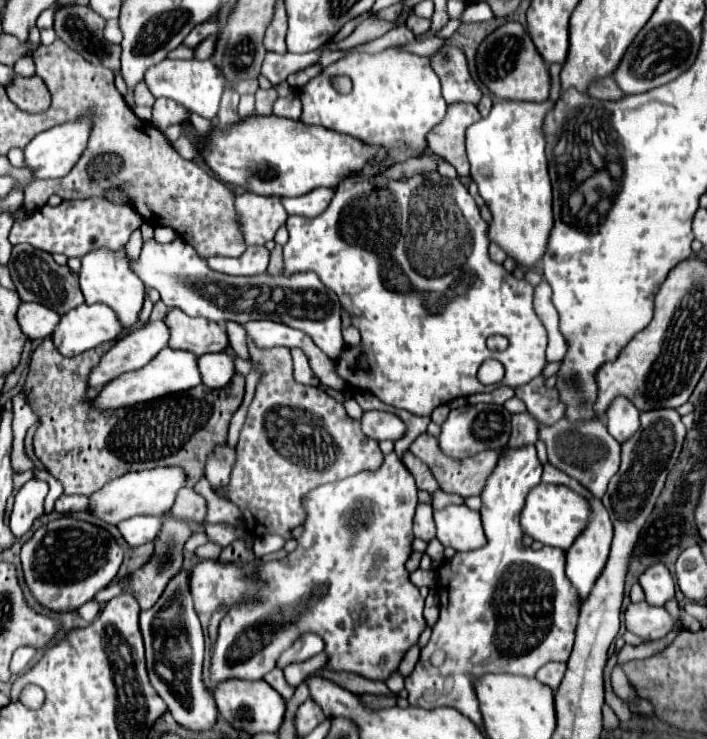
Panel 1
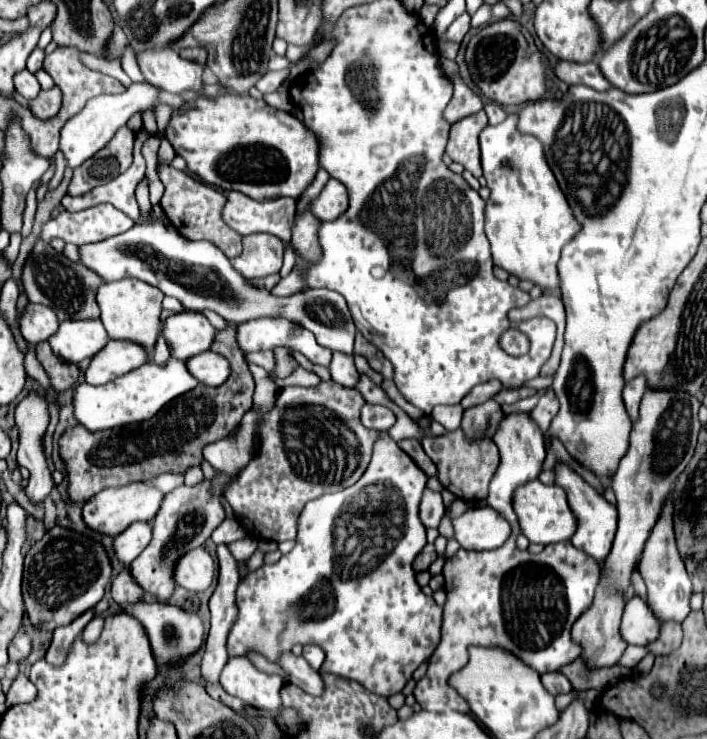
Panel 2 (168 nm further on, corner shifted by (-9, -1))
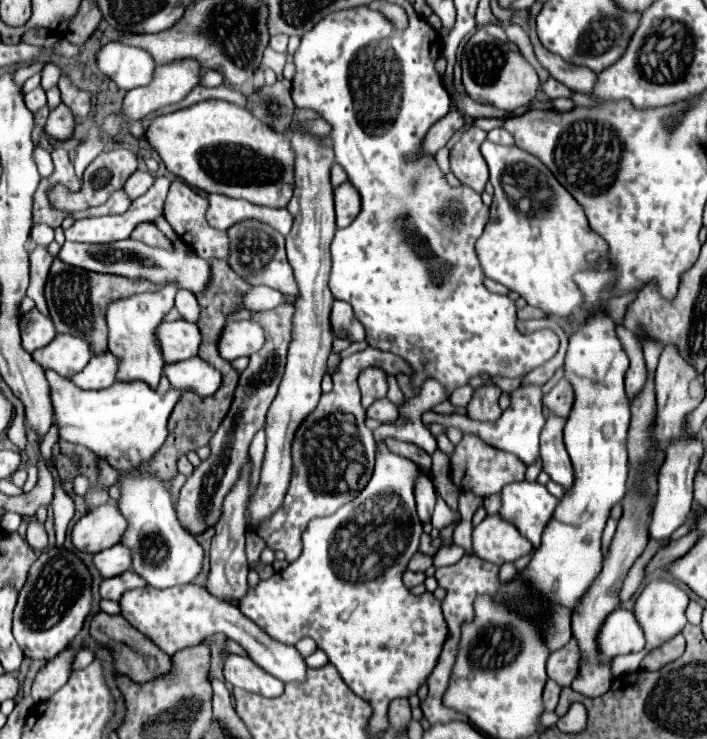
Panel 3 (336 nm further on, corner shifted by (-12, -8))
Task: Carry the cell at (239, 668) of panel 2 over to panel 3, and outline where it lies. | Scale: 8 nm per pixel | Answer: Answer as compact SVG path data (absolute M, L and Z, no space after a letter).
M228 653L224 657L224 677L232 687L260 693L264 697L280 697L280 693L284 693L284 683L280 679L266 673L244 655Z

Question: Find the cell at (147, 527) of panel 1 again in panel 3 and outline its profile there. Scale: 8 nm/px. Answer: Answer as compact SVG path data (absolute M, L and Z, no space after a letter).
M114 545L112 549L104 549L92 557L94 567L102 577L116 577L132 567L132 557L128 553L128 547Z

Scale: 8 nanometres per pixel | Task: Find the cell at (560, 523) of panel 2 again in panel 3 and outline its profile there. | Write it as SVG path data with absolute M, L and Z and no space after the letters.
M508 483L502 491L502 507L498 515L504 521L516 525L516 529L534 545L540 545L542 531L550 521L558 499L548 493L548 489L540 483Z

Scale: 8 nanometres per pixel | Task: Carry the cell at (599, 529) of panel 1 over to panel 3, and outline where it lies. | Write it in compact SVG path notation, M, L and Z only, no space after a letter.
M550 415L540 433L540 459L544 471L550 475L554 483L560 483L564 489L572 485L572 463L568 461L568 453L562 443L562 429L566 425L566 417Z

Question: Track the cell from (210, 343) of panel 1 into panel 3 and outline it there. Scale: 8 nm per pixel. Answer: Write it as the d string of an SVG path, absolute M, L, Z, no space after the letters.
M162 321L162 325L156 327L156 341L164 363L184 361L198 355L200 329L190 321Z

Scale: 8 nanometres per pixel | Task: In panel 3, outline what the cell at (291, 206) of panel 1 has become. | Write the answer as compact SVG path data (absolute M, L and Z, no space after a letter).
M350 181L334 189L334 203L336 203L336 225L338 227L348 227L360 213L360 193L356 193Z

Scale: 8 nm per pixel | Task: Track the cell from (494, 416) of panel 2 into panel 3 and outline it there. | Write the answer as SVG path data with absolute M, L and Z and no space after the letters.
M486 381L482 387L474 389L472 401L468 403L468 417L478 419L478 421L494 421L500 417L502 409L498 407L498 397L500 397L500 387L494 385L492 381Z

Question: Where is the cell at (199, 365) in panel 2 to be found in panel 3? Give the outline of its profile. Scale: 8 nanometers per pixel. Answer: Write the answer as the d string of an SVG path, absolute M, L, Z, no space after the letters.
M200 357L184 359L172 365L164 365L164 375L170 385L180 391L192 391L200 397L210 397L220 387L222 375Z

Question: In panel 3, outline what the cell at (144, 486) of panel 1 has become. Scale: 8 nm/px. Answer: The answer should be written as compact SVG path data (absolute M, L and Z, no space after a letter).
M100 505L76 521L70 539L78 551L94 555L116 545L124 529L126 521L120 515L120 509L112 505Z

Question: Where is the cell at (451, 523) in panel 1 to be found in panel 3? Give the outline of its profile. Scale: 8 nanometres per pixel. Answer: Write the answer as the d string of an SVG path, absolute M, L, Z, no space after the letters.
M500 515L486 517L472 533L472 545L476 557L484 561L492 561L496 565L516 561L528 553L532 553L532 543L520 535L520 531L504 521Z

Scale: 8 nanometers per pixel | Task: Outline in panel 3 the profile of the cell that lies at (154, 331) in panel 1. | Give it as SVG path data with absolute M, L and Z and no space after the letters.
M104 353L100 357L92 357L92 361L70 381L80 389L104 389L116 381L116 369L116 357L112 353Z

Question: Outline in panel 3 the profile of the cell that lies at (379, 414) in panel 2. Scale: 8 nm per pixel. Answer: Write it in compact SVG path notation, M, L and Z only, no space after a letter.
M380 399L380 401L374 401L368 407L366 415L372 417L372 419L378 419L382 423L384 421L394 421L394 419L398 419L398 407L392 401L388 401L388 399Z

